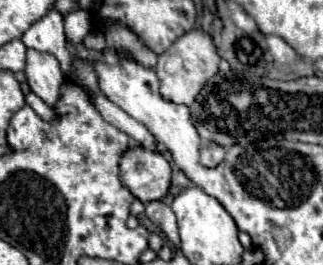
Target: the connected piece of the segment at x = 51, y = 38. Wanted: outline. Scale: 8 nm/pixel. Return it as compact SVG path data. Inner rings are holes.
M42 18L42 20L34 22L22 34L22 42L26 44L26 48L34 48L38 52L52 54L60 62L64 74L68 76L70 64L72 64L72 52L66 50L68 42L64 36L62 18Z

